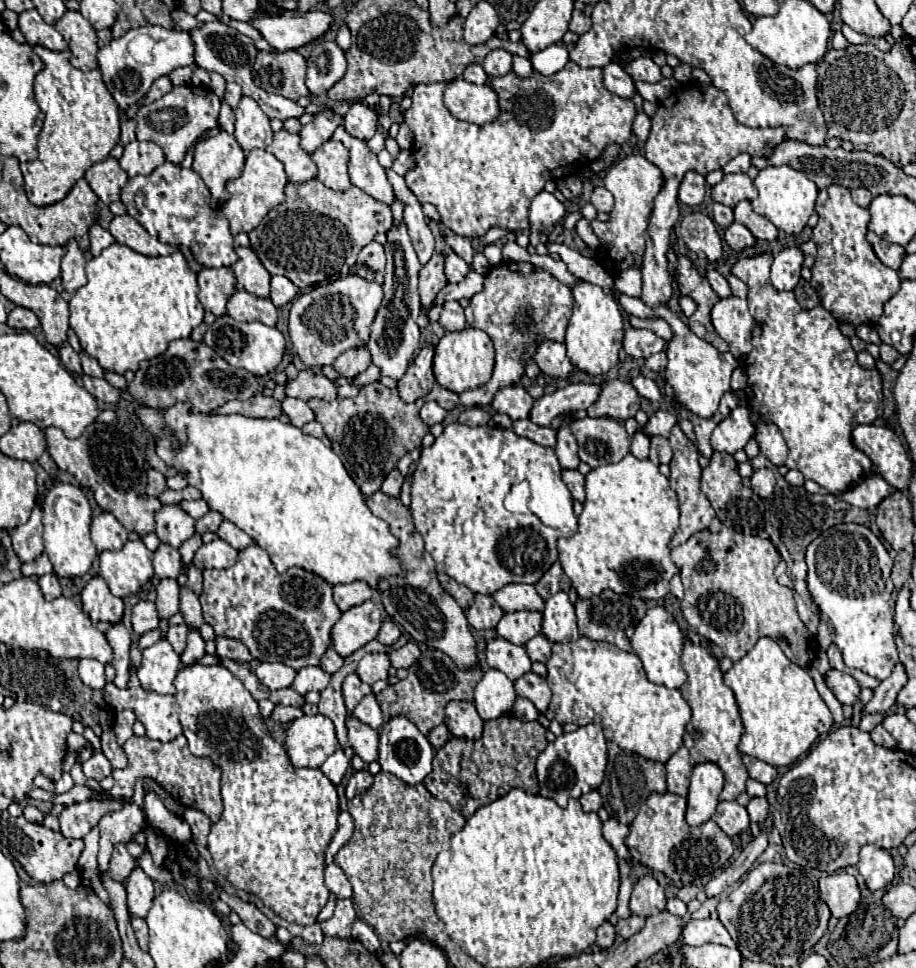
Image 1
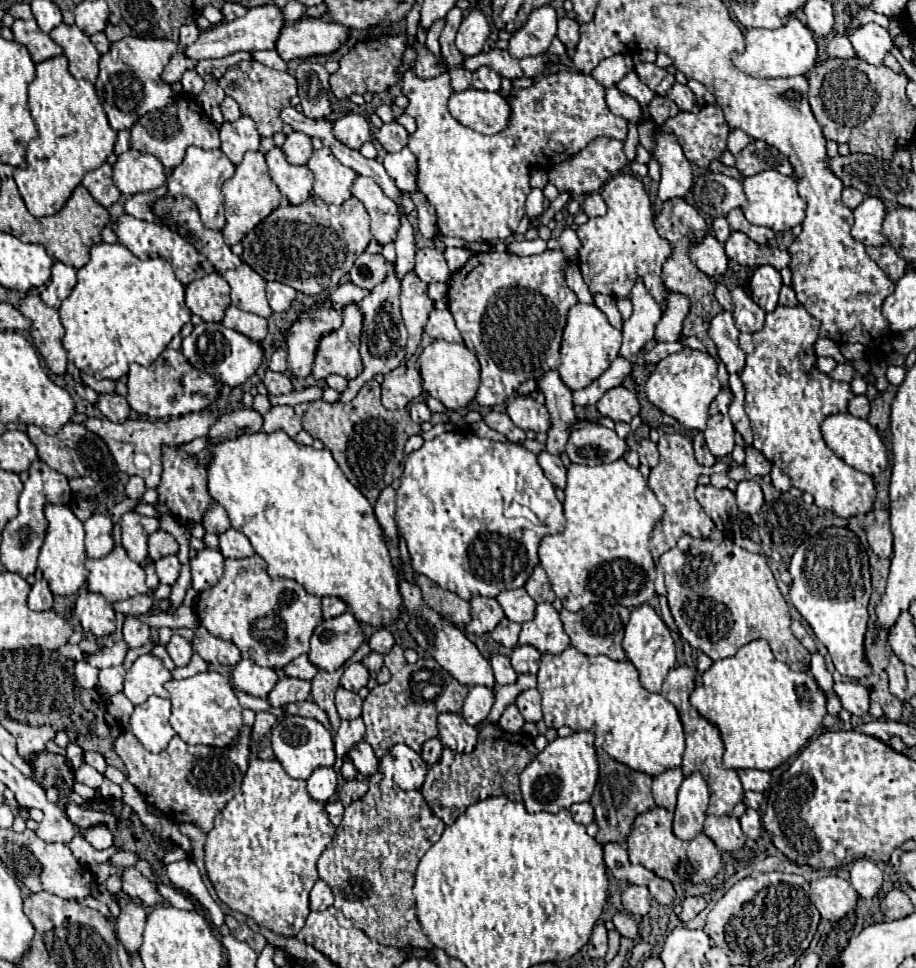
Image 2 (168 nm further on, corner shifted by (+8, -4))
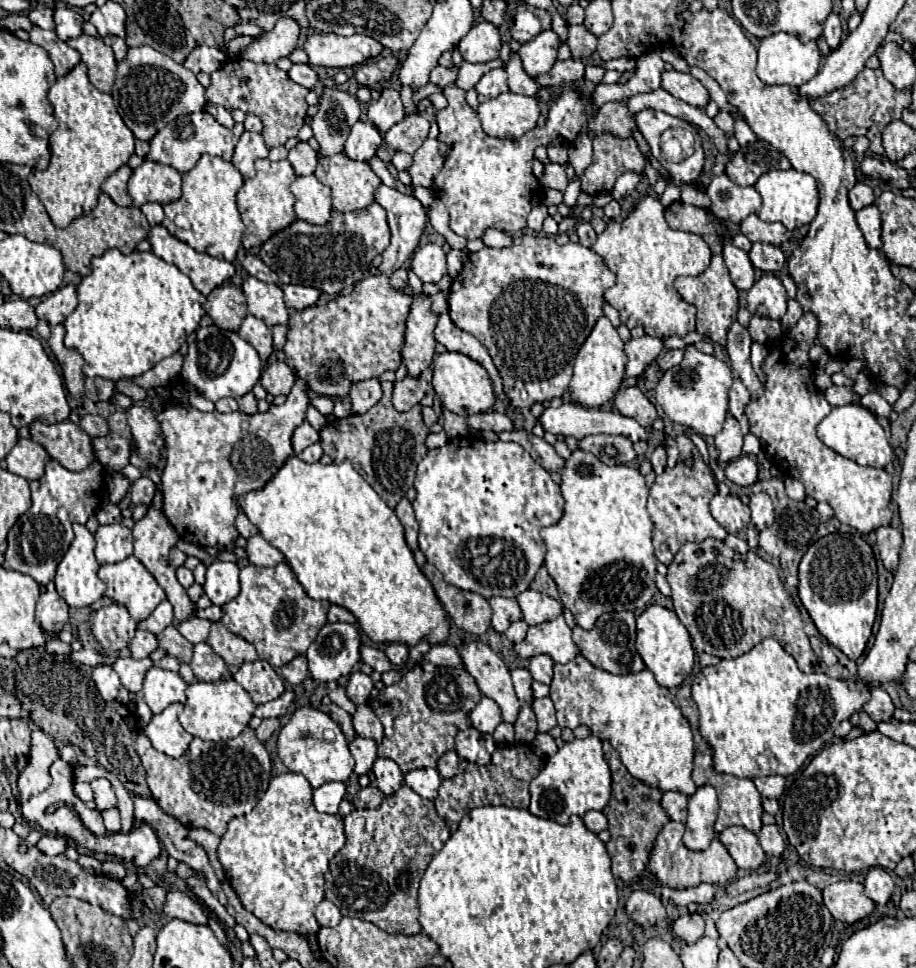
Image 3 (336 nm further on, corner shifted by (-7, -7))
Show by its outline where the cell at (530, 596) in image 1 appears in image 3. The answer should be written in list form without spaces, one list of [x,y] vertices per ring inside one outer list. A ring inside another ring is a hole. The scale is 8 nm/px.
[[[526,589],[524,593],[520,593],[518,605],[520,605],[520,609],[524,613],[524,621],[528,625],[540,625],[540,623],[552,621],[562,613],[560,601],[556,601],[548,595],[542,595],[534,589]]]

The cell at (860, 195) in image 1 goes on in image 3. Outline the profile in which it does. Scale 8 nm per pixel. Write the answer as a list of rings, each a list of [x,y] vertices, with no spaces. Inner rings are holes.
[[[856,183],[856,187],[850,189],[850,205],[852,205],[854,211],[858,211],[862,207],[868,207],[874,201],[876,201],[876,197],[874,197],[872,187],[868,187],[864,183]]]

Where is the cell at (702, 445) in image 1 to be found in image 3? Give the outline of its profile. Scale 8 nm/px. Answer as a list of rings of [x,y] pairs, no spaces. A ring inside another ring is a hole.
[[[744,455],[744,457],[738,457],[732,463],[728,463],[724,467],[724,473],[732,483],[746,487],[746,485],[752,485],[758,479],[758,465],[752,457]]]

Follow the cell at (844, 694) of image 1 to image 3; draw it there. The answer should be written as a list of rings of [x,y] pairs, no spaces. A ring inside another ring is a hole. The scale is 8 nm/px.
[[[870,687],[870,701],[864,705],[864,711],[876,721],[890,721],[892,713],[894,713],[894,705],[890,695],[880,689],[880,687]]]

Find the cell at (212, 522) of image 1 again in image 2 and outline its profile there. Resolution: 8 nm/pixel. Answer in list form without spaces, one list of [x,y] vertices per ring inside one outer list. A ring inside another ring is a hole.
[[[213,504],[213,508],[205,512],[203,528],[207,532],[213,532],[213,534],[221,534],[221,532],[225,532],[225,530],[231,528],[229,516],[227,516],[227,512],[225,512],[225,508],[221,504]]]

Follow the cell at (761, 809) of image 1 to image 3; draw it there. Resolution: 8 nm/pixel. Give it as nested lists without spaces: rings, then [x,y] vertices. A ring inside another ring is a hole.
[[[762,825],[760,833],[758,833],[758,839],[760,839],[760,845],[762,849],[766,851],[766,855],[782,855],[784,851],[784,839],[778,831],[776,825]]]

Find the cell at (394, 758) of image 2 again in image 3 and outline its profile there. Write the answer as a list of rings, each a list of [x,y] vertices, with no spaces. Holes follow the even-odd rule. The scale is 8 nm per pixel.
[[[422,767],[422,769],[412,769],[404,775],[404,783],[408,787],[412,787],[420,797],[424,799],[436,799],[438,797],[438,789],[442,783],[442,777],[436,769],[432,767]]]

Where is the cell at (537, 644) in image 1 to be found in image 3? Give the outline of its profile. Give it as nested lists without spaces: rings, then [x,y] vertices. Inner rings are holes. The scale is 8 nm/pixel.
[[[536,655],[536,657],[530,659],[528,671],[532,673],[532,677],[536,681],[550,685],[550,681],[552,681],[552,667],[554,667],[554,661],[548,655]]]

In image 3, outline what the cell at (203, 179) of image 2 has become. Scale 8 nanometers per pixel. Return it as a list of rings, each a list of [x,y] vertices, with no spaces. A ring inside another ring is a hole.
[[[202,155],[196,167],[182,175],[182,197],[164,205],[166,219],[162,221],[162,225],[168,227],[168,231],[176,239],[192,245],[196,251],[208,253],[224,261],[234,261],[242,245],[242,235],[246,231],[240,211],[236,207],[236,193],[242,183],[244,177],[230,161],[212,155]],[[180,215],[188,219],[186,227],[178,227]]]

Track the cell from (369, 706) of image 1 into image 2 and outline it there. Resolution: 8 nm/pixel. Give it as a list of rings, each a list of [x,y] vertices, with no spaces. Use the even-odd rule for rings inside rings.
[[[361,718],[341,720],[341,726],[335,734],[335,754],[337,758],[345,758],[365,736],[365,724]]]

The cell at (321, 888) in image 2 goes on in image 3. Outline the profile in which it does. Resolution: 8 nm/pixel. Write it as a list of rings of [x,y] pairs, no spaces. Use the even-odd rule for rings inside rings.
[[[324,899],[324,901],[316,907],[316,919],[318,919],[318,923],[320,923],[322,927],[336,927],[338,921],[342,919],[342,915],[340,915],[340,909],[338,909],[332,901]]]

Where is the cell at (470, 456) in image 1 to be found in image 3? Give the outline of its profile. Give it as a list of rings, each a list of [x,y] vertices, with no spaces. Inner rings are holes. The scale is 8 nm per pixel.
[[[478,437],[450,439],[444,447],[428,451],[428,455],[418,463],[414,489],[416,499],[412,501],[412,507],[420,525],[418,543],[428,563],[444,575],[446,583],[474,591],[486,599],[494,595],[518,597],[530,587],[538,569],[544,565],[546,555],[546,545],[538,529],[556,525],[564,515],[564,497],[560,487],[518,443],[486,443]]]

